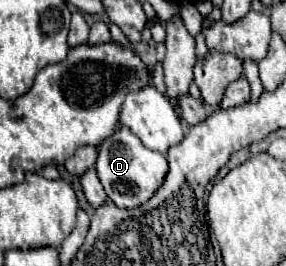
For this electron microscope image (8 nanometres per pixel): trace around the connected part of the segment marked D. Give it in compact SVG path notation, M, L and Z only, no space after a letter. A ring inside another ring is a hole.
M117 127L111 137L107 137L101 145L97 145L97 151L99 151L99 157L97 157L95 169L99 173L99 181L103 181L101 185L107 197L117 207L133 209L145 203L153 195L153 191L161 187L169 169L163 153L143 147L143 143L125 127Z

